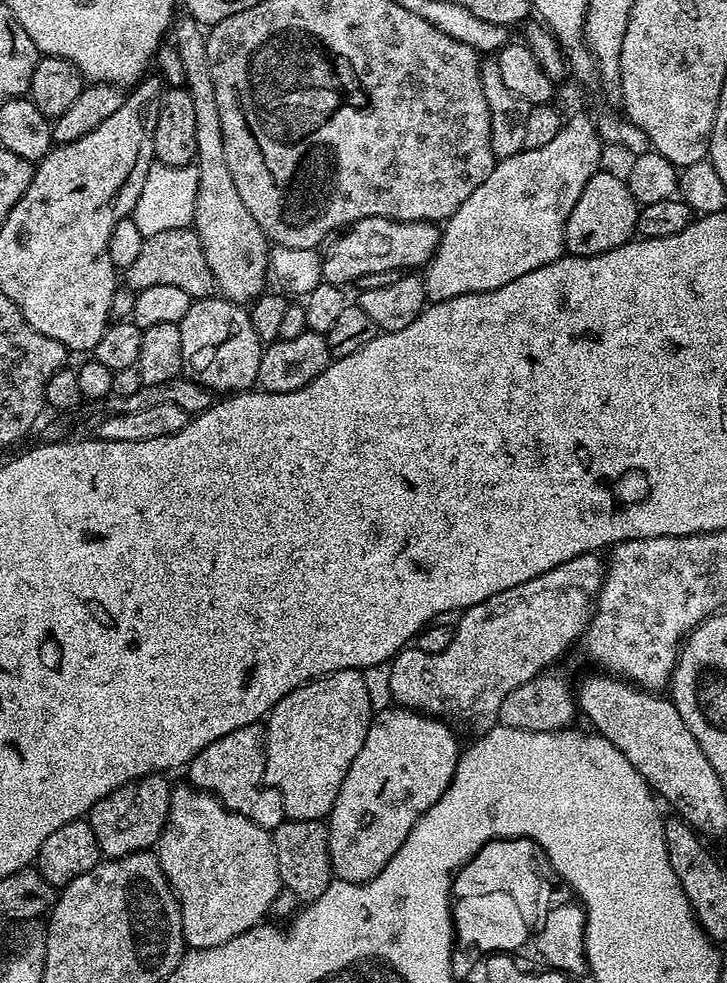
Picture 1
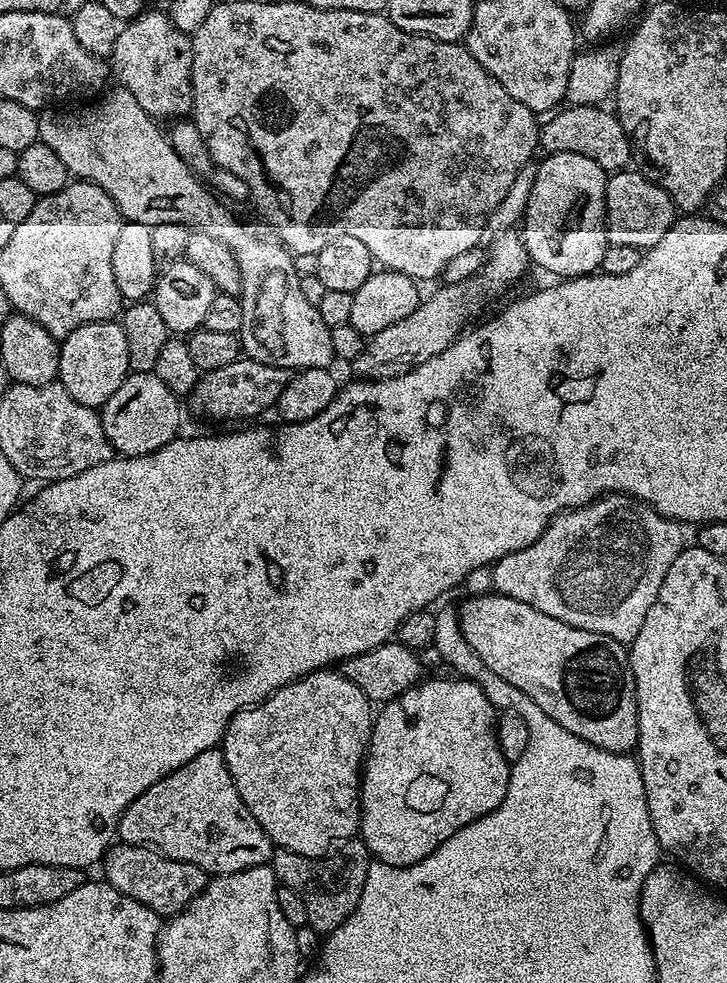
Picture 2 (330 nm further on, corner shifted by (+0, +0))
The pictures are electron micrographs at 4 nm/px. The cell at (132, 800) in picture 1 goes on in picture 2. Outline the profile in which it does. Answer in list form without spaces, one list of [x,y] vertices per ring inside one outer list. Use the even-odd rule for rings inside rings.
[[[123,842],[113,843],[104,853],[103,868],[103,879],[114,886],[114,890],[134,898],[134,902],[142,902],[142,906],[154,910],[161,918],[171,918],[177,912],[183,912],[186,905],[204,891],[210,879],[209,873],[203,872],[198,866],[181,860],[171,860],[155,848]]]

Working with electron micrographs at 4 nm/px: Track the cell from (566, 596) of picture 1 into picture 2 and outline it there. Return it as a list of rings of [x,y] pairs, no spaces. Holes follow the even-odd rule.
[[[623,494],[602,496],[586,506],[572,508],[569,512],[562,512],[559,516],[555,516],[546,526],[544,533],[533,544],[522,550],[514,550],[491,565],[493,576],[491,591],[506,598],[518,598],[518,602],[526,602],[526,606],[534,606],[534,610],[542,610],[542,614],[550,614],[550,618],[558,618],[558,622],[578,626],[578,630],[594,630],[598,634],[606,634],[619,644],[628,646],[634,638],[638,638],[638,630],[642,630],[642,622],[646,622],[646,613],[650,611],[650,606],[654,606],[654,598],[658,598],[658,590],[662,590],[662,578],[666,578],[670,566],[674,566],[674,558],[678,558],[678,554],[686,547],[683,531],[685,532],[685,529],[680,521],[658,514],[649,504],[643,504],[642,501],[635,500],[632,496]]]

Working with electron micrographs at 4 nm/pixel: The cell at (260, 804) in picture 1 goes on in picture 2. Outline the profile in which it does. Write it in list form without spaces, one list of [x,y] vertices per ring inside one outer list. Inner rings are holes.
[[[219,747],[190,758],[186,766],[138,794],[120,816],[118,836],[123,843],[155,848],[171,860],[193,864],[212,876],[268,864],[274,851],[272,839],[242,802]]]

